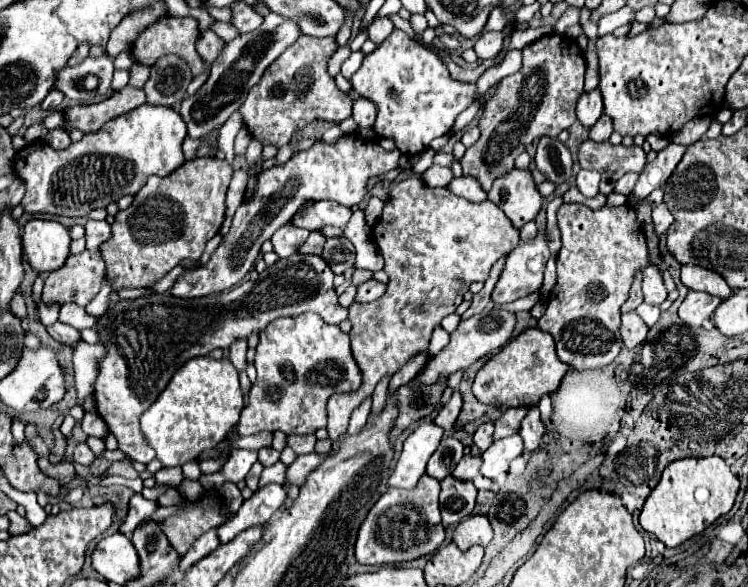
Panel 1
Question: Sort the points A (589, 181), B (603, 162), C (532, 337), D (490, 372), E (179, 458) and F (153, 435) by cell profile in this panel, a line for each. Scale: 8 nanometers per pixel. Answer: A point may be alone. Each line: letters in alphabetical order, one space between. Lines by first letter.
A
B
C D
E F

